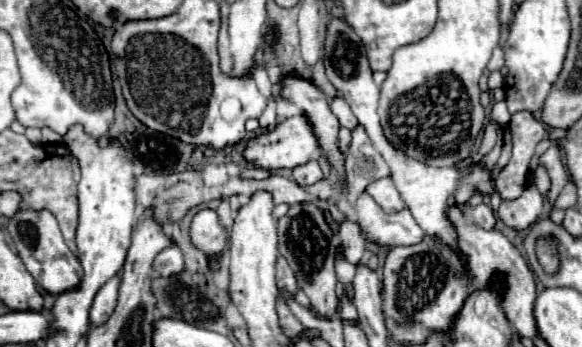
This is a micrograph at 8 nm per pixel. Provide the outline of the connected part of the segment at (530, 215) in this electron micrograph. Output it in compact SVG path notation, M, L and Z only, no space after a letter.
M530 183L526 187L526 191L514 199L514 201L502 201L498 217L516 231L526 231L528 227L532 227L540 213L542 213L542 205L544 205L544 197L538 193L536 185Z

